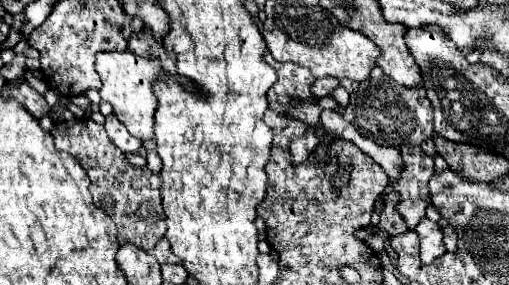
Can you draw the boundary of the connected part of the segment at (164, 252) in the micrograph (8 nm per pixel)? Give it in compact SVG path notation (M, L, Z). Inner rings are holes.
M164 237L164 239L160 239L160 241L156 243L156 247L154 247L150 253L158 259L158 263L180 263L180 259L172 253L170 243L168 243L168 239L166 239L166 237Z

